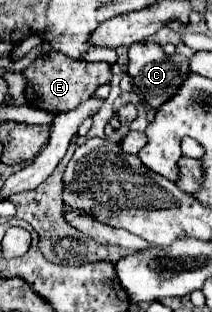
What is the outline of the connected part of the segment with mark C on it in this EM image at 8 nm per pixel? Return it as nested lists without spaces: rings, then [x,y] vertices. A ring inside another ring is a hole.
[[[143,41],[143,43],[135,43],[129,47],[129,69],[127,71],[129,71],[135,87],[145,97],[147,105],[157,109],[167,99],[171,99],[175,95],[175,91],[179,89],[179,85],[185,81],[185,73],[189,73],[189,63],[181,55],[173,55],[173,57],[165,55],[163,49],[153,41]]]

